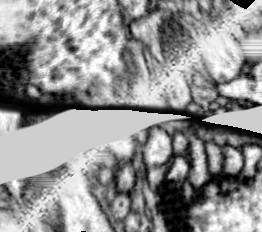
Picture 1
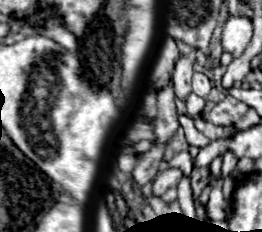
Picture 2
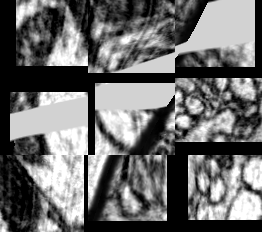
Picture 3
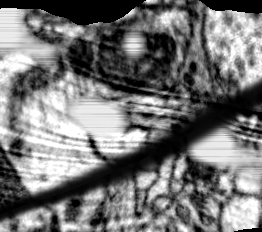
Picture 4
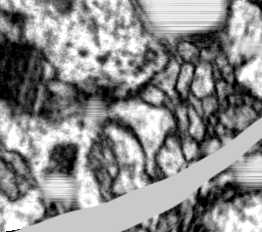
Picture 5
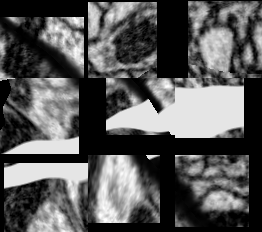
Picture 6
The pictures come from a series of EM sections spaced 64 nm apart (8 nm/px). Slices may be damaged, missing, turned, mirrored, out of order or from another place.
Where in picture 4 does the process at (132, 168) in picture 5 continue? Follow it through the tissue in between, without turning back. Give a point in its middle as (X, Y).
(116, 140)

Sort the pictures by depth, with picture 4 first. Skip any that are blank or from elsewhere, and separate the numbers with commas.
4, 3, 2, 6, 1, 5

